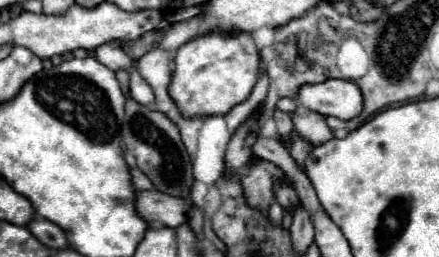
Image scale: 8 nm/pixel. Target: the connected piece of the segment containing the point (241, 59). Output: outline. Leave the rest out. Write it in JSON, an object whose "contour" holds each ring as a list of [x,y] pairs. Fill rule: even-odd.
{"contour":[[[208,33],[200,35],[176,51],[172,83],[168,87],[180,115],[192,117],[212,117],[226,115],[230,109],[248,99],[252,87],[258,81],[260,55],[248,33]]]}

